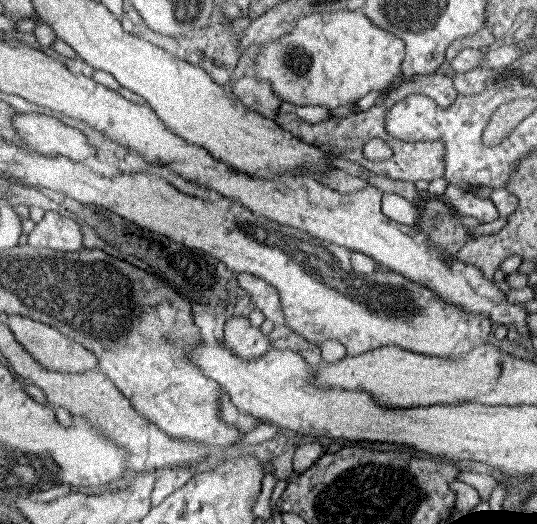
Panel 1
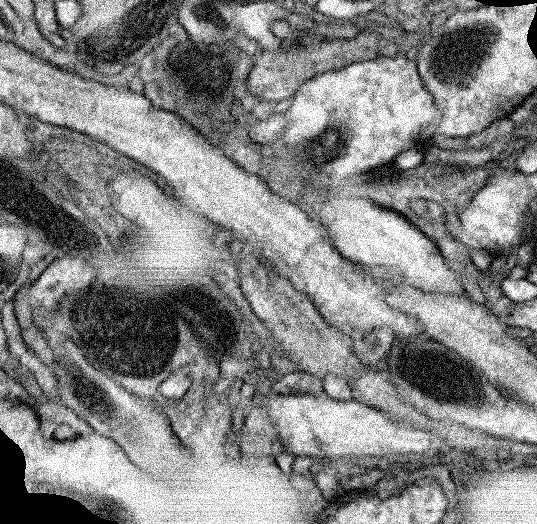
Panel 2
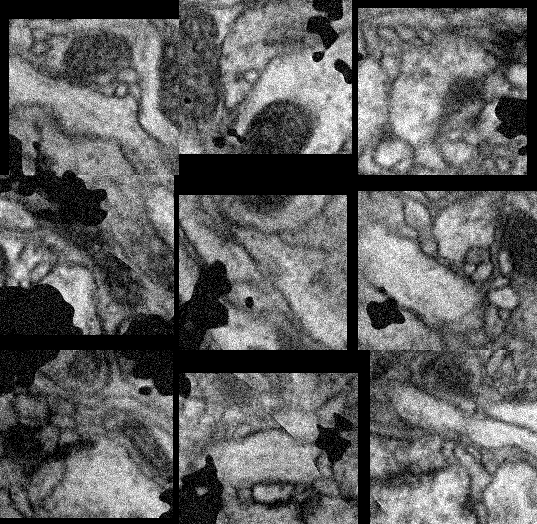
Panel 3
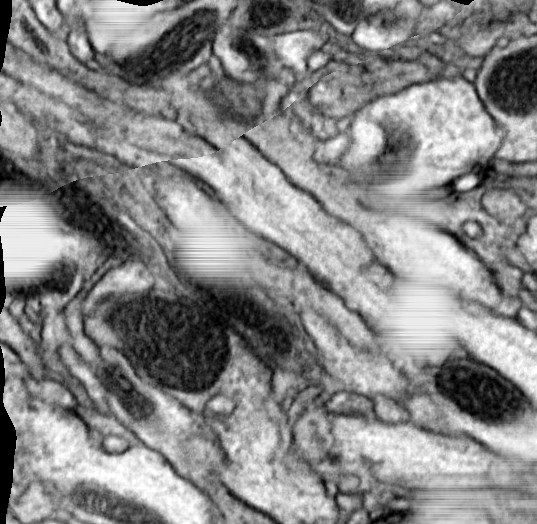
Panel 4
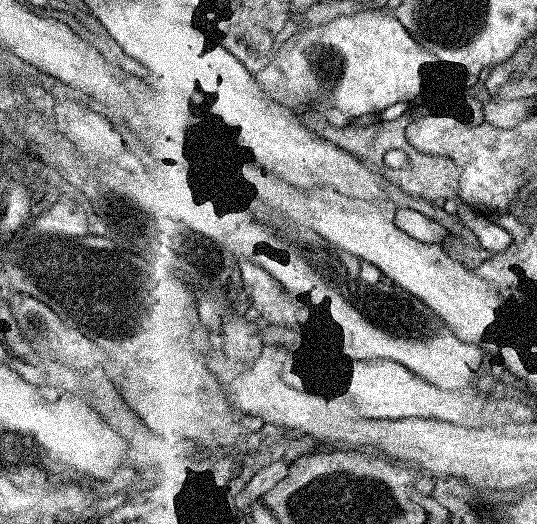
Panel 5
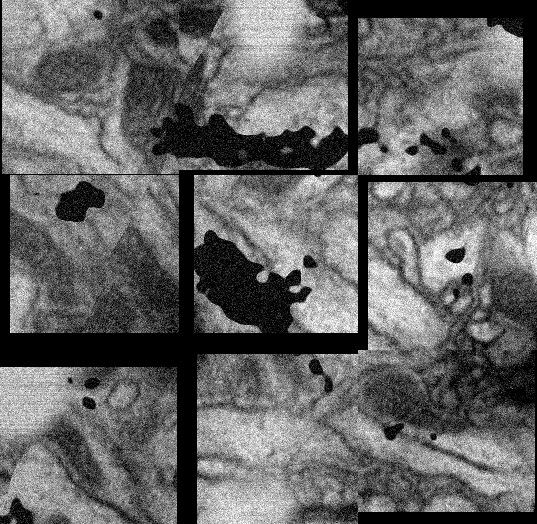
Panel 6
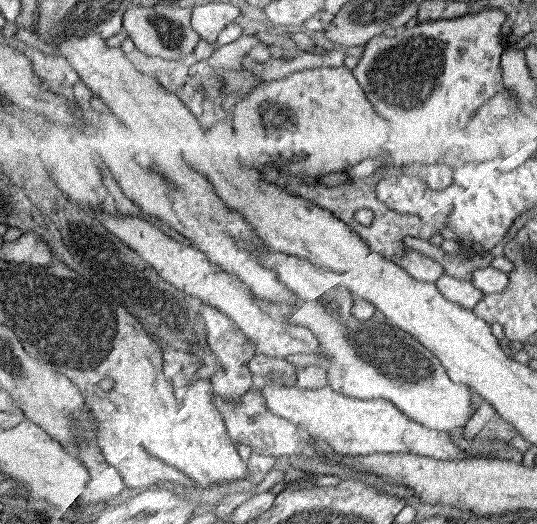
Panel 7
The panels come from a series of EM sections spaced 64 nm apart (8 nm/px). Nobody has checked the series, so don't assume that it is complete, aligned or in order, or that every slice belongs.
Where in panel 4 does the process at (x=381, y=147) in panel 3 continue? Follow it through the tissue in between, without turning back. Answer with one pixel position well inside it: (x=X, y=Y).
(x=468, y=182)

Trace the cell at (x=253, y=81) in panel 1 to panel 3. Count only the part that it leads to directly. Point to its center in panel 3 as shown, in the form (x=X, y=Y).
(x=234, y=92)

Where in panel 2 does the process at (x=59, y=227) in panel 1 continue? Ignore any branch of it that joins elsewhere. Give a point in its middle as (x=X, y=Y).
(x=67, y=275)

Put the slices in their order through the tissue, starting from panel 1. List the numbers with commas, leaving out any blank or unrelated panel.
1, 5, 7, 4, 2, 6, 3

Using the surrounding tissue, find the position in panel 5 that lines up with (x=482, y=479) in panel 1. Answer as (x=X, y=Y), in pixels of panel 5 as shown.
(x=457, y=501)

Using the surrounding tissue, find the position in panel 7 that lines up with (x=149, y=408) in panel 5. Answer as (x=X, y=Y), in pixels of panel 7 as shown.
(x=106, y=439)

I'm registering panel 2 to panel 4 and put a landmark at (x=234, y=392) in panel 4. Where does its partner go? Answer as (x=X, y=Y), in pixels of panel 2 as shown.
(x=184, y=377)

